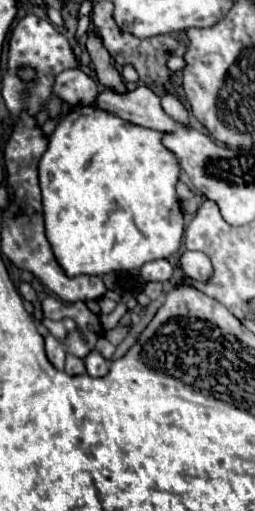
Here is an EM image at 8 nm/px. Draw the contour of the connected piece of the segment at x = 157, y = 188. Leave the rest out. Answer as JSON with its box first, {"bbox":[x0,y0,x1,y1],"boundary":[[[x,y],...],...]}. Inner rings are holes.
{"bbox":[39,107,183,277],"boundary":[[[73,107],[69,111],[69,115],[59,121],[57,129],[49,137],[49,147],[39,161],[39,185],[41,185],[41,193],[43,193],[47,239],[53,247],[53,253],[55,253],[59,265],[63,267],[63,271],[69,277],[73,277],[73,275],[105,275],[111,271],[131,271],[131,269],[139,269],[143,263],[169,257],[179,251],[181,241],[183,241],[183,211],[179,205],[175,185],[179,181],[181,167],[179,167],[179,159],[175,159],[175,155],[171,155],[171,151],[167,151],[167,147],[163,147],[161,139],[163,139],[163,135],[159,135],[159,131],[135,127],[135,123],[127,123],[127,121],[119,119],[117,115],[107,115],[105,111],[91,109],[91,107]]]}

